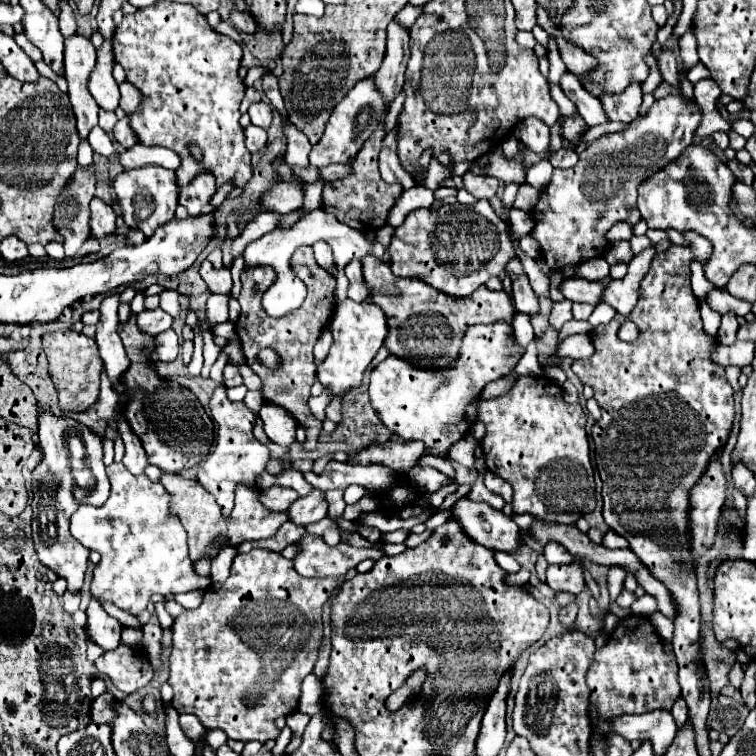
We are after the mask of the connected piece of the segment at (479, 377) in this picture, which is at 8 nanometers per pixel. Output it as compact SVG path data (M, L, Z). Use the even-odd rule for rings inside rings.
M507 323L469 327L457 363L443 373L417 369L389 355L371 371L369 395L373 409L393 433L403 439L421 439L433 455L445 457L447 449L457 439L461 439L477 421L477 403L481 389L489 381L507 375L523 355L525 349L509 337L511 327Z

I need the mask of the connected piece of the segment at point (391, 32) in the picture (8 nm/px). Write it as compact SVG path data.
M393 19L387 27L387 53L381 69L375 73L375 83L385 95L387 107L403 89L403 73L409 61L409 29Z

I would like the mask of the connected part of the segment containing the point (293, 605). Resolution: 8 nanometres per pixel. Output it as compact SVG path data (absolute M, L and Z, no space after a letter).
M251 549L249 553L237 555L233 559L231 565L231 575L225 583L217 585L213 583L203 597L203 603L193 609L193 611L183 611L175 623L173 623L173 653L169 657L169 683L175 691L173 697L173 707L177 707L177 711L181 713L191 713L195 715L205 729L223 729L227 733L229 739L237 739L237 741L269 741L269 739L277 739L277 727L275 727L275 719L277 717L287 717L291 713L295 713L299 709L299 697L301 697L301 683L305 679L307 673L313 671L315 663L317 663L317 653L321 647L321 639L323 639L323 623L321 623L321 609L323 603L329 599L329 591L339 583L341 579L309 579L309 577L301 577L291 559L285 559L281 553L269 551L269 549Z

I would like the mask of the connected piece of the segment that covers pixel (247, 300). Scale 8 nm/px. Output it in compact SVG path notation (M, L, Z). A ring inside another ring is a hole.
M299 247L293 257L291 257L293 269L299 275L299 279L307 285L307 299L301 305L301 309L291 311L289 315L283 317L269 317L263 307L261 307L261 295L273 283L273 273L267 265L259 267L249 267L241 273L241 293L239 293L239 305L241 305L241 315L235 323L235 331L241 339L243 345L243 355L247 365L261 377L263 381L263 399L267 403L275 403L283 409L287 409L305 429L307 429L307 439L305 439L305 449L315 449L319 441L319 431L321 431L321 421L315 419L307 407L307 399L311 395L311 385L315 381L315 361L313 361L313 347L315 341L319 339L323 327L329 323L335 311L335 279L329 271L319 267L319 263L313 257L311 247ZM261 349L273 349L279 357L281 363L277 369L267 369L259 361L259 351Z

